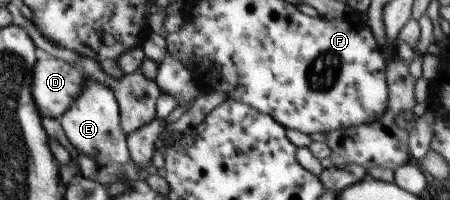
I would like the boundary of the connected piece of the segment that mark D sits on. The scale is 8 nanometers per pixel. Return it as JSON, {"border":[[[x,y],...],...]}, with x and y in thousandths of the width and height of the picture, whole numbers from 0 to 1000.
{"border":[[[91,290],[76,330],[69,470],[96,585],[136,585],[182,465],[191,375],[136,295]]]}

